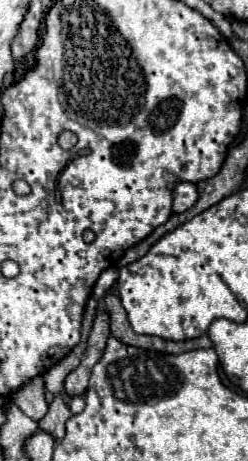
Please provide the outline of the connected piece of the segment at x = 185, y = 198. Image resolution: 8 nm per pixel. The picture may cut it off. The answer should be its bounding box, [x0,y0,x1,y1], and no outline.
[173,183,197,213]

